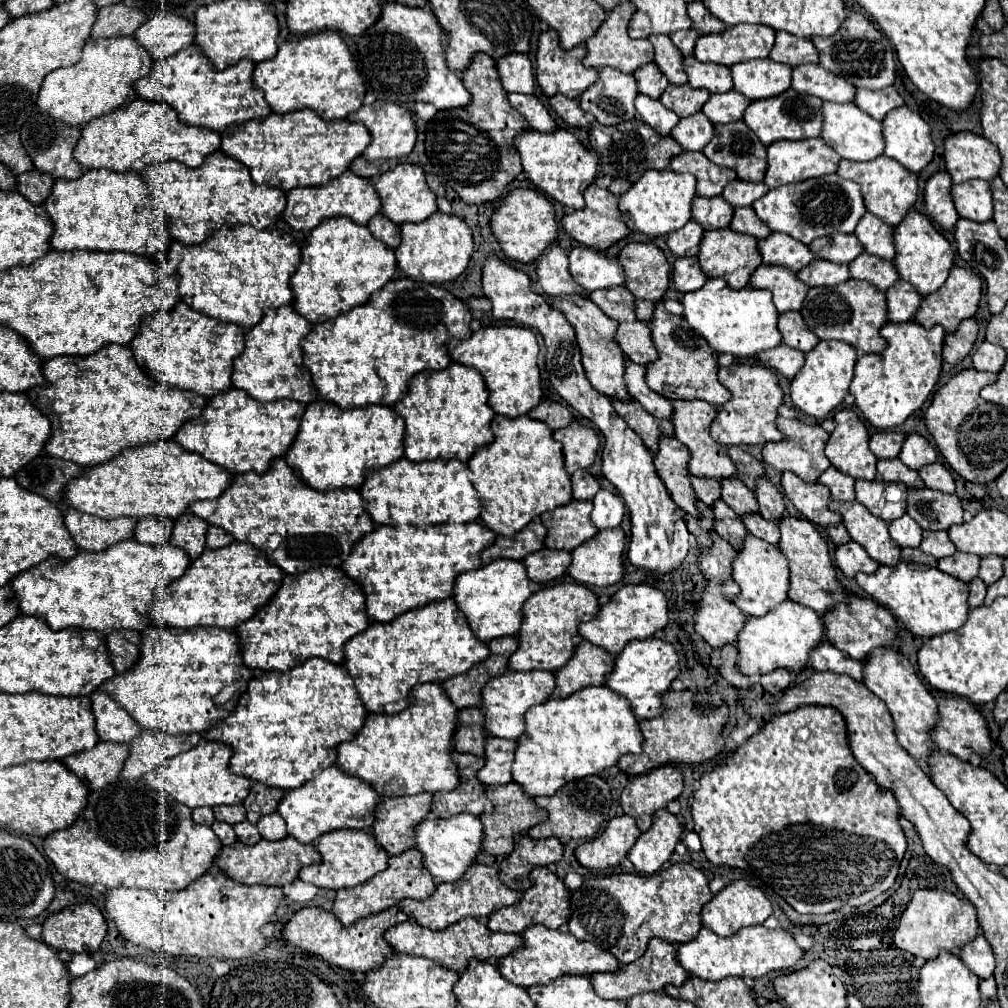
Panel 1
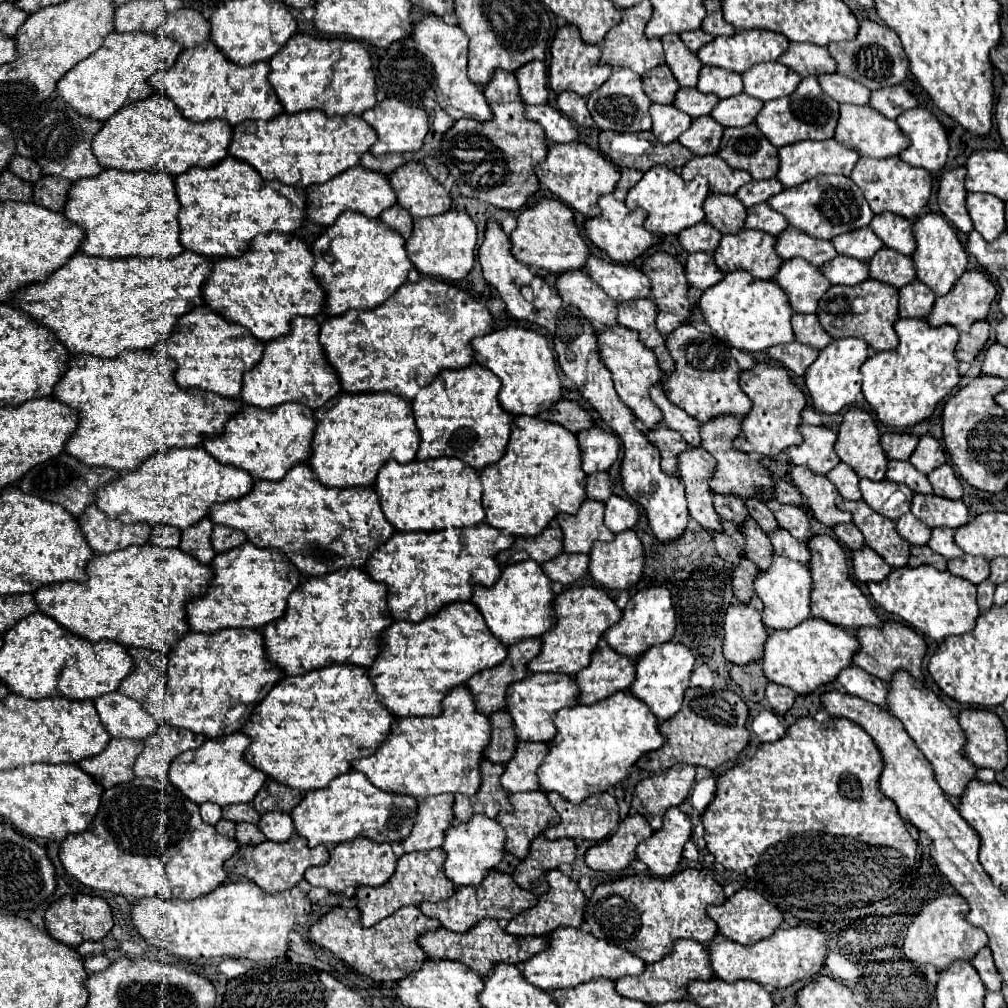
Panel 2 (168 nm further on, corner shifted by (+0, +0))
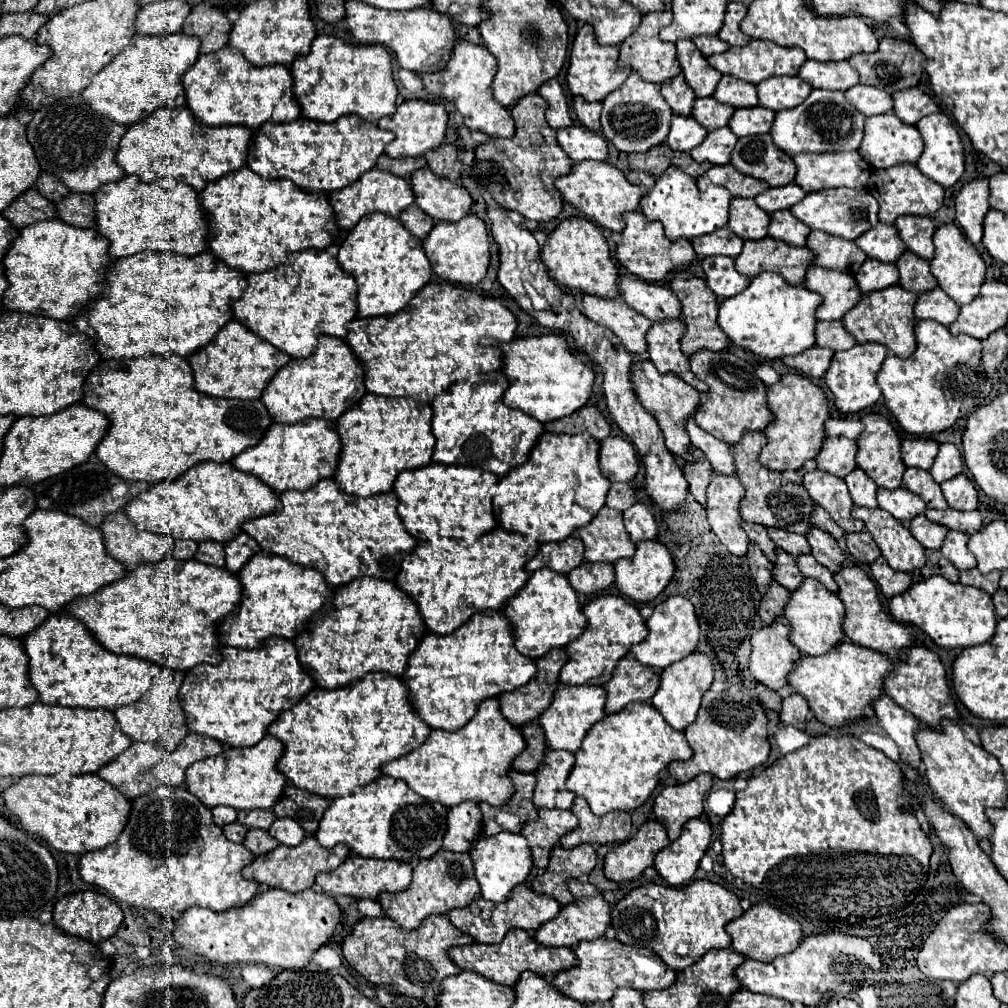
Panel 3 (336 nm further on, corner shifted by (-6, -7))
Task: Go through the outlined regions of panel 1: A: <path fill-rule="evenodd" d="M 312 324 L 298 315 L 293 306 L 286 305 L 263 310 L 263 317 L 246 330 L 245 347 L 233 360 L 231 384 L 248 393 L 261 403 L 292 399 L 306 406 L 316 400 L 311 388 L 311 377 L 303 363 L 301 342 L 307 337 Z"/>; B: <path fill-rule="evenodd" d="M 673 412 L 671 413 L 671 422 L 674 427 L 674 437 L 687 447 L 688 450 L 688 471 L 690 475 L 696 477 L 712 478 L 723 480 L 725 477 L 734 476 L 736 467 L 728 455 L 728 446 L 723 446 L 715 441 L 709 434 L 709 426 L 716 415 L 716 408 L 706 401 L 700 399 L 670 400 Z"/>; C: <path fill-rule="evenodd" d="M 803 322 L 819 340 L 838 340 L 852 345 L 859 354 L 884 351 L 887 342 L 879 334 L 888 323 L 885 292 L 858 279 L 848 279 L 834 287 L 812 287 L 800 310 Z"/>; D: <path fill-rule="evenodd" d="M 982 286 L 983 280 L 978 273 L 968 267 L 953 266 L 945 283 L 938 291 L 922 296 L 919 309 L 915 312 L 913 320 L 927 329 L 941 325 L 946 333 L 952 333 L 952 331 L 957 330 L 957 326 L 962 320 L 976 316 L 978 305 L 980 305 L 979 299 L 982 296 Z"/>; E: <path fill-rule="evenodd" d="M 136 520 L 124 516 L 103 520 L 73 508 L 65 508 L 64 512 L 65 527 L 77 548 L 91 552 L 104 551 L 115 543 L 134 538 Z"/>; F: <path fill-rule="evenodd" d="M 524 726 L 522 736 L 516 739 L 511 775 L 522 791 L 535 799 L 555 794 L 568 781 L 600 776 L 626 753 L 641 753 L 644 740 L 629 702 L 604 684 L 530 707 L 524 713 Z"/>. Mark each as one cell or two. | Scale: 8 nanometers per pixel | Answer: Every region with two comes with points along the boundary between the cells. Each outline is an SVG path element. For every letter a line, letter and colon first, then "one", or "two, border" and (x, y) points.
A: one
B: one
C: one
D: one
E: one
F: one

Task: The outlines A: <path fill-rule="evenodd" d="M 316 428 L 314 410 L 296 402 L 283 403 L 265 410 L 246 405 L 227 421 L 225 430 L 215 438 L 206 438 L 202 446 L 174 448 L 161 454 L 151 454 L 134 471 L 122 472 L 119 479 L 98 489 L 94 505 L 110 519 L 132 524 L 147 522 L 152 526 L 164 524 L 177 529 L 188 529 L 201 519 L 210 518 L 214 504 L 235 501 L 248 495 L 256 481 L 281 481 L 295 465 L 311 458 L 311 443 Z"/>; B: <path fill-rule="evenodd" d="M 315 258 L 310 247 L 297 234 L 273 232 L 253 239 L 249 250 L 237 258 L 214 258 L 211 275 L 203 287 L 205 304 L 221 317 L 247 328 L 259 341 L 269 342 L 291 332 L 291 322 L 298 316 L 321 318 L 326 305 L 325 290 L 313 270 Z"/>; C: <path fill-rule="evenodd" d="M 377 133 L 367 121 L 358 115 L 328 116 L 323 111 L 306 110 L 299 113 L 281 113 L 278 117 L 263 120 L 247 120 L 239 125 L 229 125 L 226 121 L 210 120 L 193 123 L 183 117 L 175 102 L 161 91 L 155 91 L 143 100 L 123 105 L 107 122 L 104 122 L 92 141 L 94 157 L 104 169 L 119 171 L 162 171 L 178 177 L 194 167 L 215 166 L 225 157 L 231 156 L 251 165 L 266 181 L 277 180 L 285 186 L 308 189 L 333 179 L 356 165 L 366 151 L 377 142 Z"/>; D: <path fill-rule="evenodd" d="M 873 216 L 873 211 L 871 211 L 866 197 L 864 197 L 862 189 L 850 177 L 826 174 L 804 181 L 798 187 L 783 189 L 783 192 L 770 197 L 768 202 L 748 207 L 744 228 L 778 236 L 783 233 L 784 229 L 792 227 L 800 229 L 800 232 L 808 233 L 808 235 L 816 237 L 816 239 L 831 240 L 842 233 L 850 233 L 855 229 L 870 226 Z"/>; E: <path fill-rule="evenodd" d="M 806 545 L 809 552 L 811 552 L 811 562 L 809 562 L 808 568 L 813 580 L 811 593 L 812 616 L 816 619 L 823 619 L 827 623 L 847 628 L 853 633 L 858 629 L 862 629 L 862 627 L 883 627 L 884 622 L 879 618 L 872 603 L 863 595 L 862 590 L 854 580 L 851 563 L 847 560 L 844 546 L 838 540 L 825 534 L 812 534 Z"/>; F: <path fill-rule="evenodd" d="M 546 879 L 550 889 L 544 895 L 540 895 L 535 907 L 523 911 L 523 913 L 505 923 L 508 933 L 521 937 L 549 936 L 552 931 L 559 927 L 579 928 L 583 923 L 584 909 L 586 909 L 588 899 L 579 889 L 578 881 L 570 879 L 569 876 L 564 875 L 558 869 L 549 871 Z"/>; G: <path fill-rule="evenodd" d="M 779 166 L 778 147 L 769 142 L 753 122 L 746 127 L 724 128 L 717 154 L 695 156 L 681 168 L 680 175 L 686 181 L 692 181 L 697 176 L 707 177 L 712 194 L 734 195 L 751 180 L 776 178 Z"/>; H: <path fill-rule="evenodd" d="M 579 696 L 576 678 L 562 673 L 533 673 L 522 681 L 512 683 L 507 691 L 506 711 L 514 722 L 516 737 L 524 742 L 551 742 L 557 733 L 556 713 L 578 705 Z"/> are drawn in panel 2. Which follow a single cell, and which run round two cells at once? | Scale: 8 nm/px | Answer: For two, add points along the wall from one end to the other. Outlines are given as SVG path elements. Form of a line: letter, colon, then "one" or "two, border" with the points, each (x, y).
A: two, border (202, 445), (219, 461), (246, 470), (256, 480)
B: one
C: two, border (232, 126), (231, 140), (227, 145), (229, 155)
D: two, border (767, 204), (777, 210), (790, 226)
E: one
F: one
G: two, border (715, 154), (718, 154), (731, 167), (744, 169), (753, 179)
H: one

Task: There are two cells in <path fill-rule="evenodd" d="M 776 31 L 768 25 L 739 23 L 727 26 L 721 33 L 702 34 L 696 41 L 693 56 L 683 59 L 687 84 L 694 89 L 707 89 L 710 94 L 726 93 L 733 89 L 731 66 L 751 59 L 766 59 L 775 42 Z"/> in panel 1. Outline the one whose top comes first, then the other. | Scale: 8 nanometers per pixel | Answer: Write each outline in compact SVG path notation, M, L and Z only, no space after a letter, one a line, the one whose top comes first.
M739 23L721 33L702 34L693 56L702 63L733 66L751 59L766 59L775 42L776 31L768 25Z
M687 56L683 59L683 68L688 77L687 84L694 89L707 89L710 94L719 94L734 87L730 67L725 65L702 63L694 56Z

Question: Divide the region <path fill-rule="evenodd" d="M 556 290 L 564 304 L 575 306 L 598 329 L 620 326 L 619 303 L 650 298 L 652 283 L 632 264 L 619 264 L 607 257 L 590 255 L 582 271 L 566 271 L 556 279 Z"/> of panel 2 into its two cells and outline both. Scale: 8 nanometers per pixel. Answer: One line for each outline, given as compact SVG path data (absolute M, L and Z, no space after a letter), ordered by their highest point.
M590 255L584 273L589 275L603 292L618 303L650 298L652 283L642 270L632 264L619 264L607 257Z
M566 271L556 279L556 290L564 304L575 306L598 329L620 326L617 301L582 271Z

